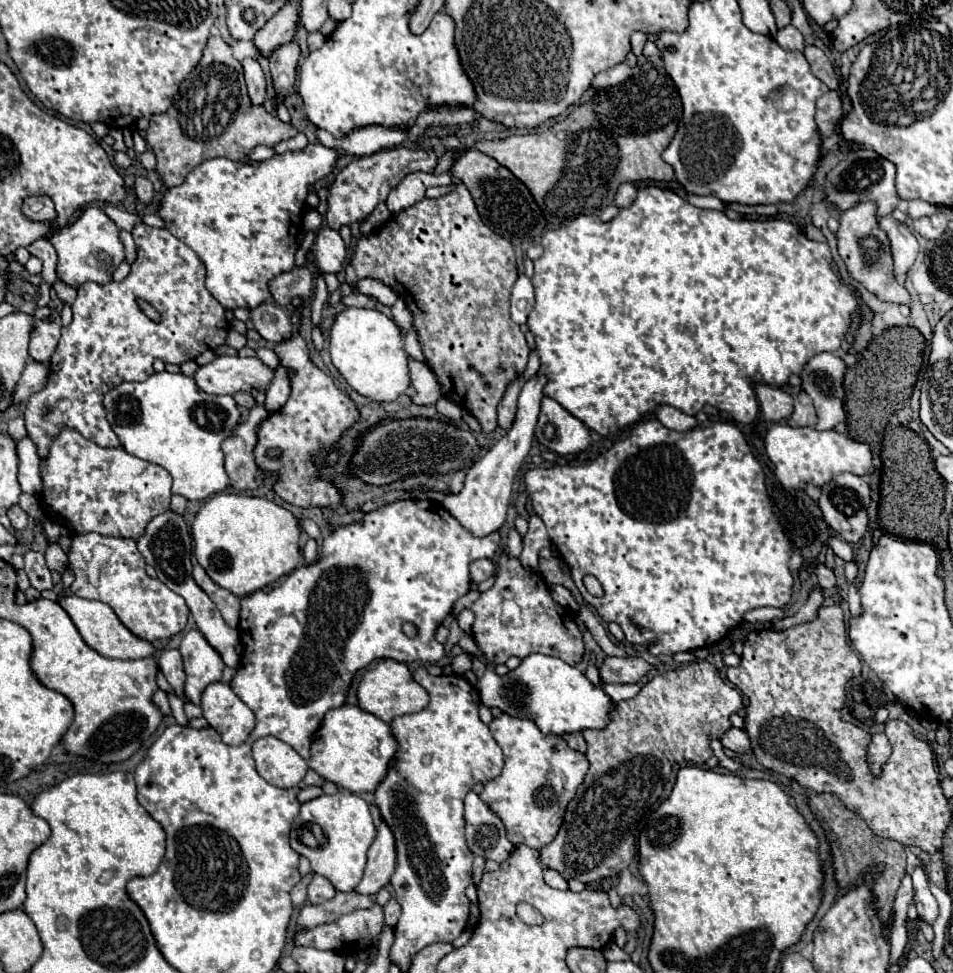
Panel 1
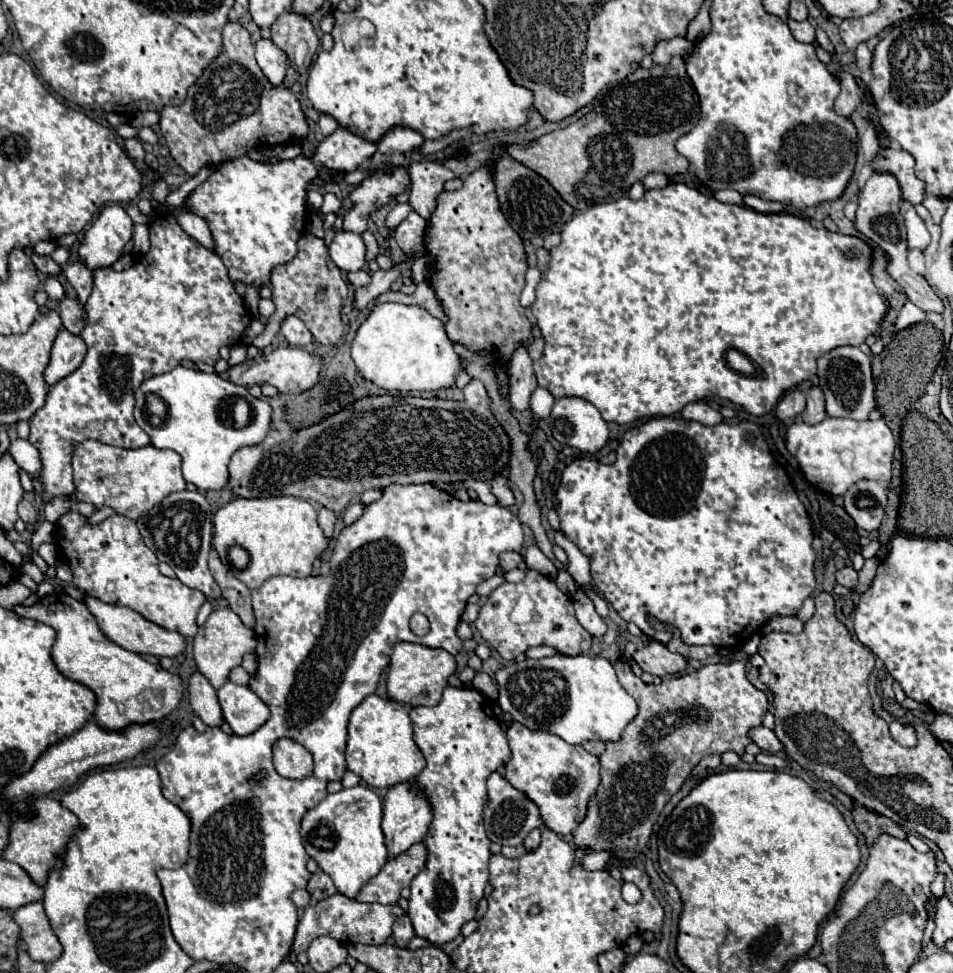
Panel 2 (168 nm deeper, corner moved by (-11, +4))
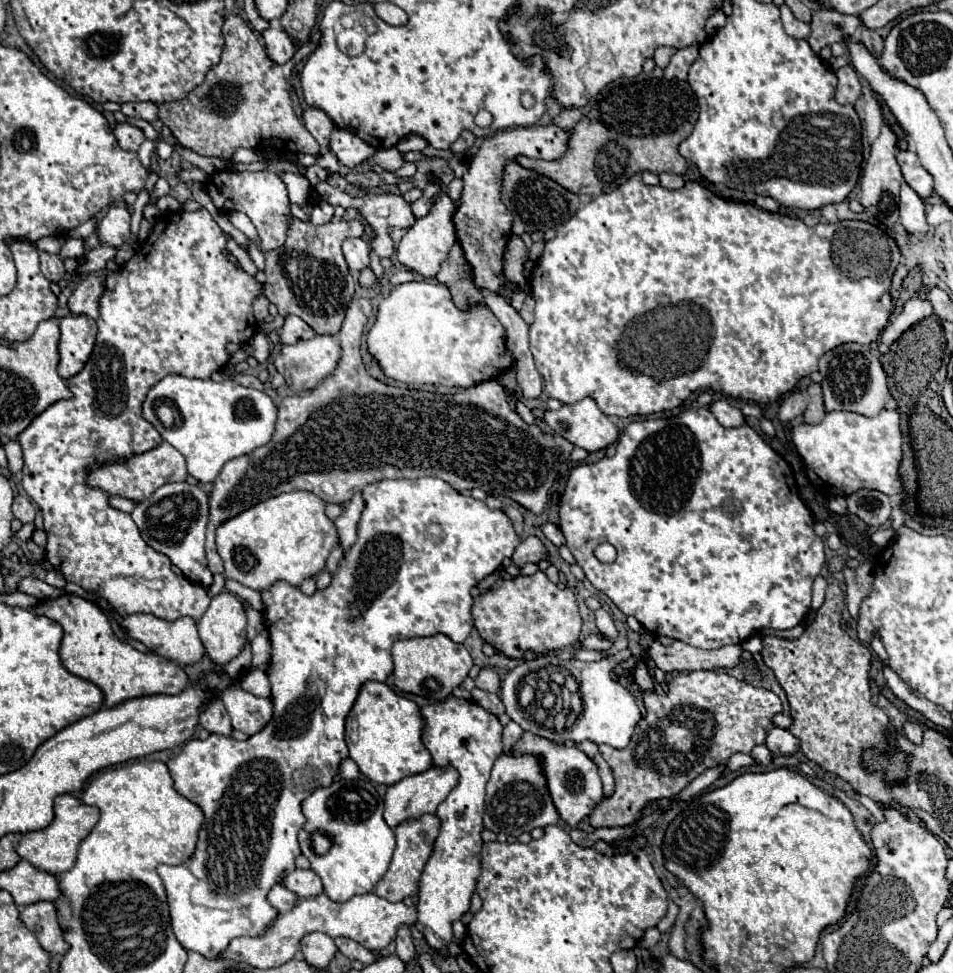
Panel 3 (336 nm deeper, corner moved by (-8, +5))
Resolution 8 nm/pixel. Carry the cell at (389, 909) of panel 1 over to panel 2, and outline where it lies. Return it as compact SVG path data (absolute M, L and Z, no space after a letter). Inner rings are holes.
M401 915L401 917L393 923L393 937L395 937L397 947L401 947L401 949L407 949L409 941L415 937L411 919L409 919L407 915Z

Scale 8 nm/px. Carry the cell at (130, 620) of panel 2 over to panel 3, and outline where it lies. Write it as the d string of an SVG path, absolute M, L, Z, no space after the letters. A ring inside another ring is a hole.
M130 614L130 616L124 616L122 618L122 628L128 632L128 636L132 640L138 640L142 642L146 648L150 648L154 654L158 656L164 656L168 660L174 660L178 664L192 664L192 662L198 662L204 654L204 646L198 638L198 630L196 630L196 624L192 618L184 616L176 622L166 622L166 620L160 620L152 614Z

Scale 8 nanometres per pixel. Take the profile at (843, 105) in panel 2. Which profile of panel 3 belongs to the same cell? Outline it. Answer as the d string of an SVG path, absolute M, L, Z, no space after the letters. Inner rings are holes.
M844 66L844 68L836 70L836 76L838 76L836 102L840 102L840 104L854 104L860 98L860 94L862 94L856 70L852 66Z

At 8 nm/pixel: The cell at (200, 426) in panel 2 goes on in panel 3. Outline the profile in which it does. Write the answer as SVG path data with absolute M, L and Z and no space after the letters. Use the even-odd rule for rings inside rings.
M170 374L162 378L152 390L148 390L146 400L142 404L144 420L148 420L166 440L172 444L188 464L188 474L192 474L198 482L214 482L218 472L222 470L224 462L250 454L258 446L264 446L274 432L276 422L276 406L272 398L260 390L244 388L232 378L224 378L220 382L214 380L202 380L202 378L186 378L180 374ZM244 400L246 404L246 418L240 420L236 416L236 402ZM170 402L178 410L180 424L174 424L172 428L162 426L162 422L156 416L156 406Z

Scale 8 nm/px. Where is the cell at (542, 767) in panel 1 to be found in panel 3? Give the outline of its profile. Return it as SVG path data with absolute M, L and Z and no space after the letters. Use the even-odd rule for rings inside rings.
M524 732L520 736L520 740L512 746L512 754L536 754L536 758L540 758L540 766L542 766L544 778L548 782L548 792L552 794L552 802L560 814L560 820L572 828L582 818L586 818L604 796L602 780L600 780L596 764L576 746L566 746L566 744L552 742L552 740L536 736L536 734Z

